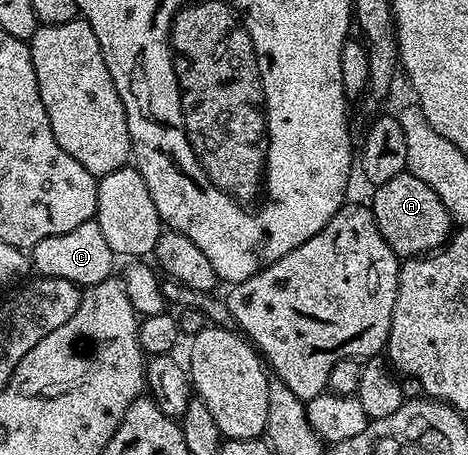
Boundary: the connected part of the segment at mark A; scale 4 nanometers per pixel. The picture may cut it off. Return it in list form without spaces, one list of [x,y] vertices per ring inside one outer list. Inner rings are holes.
[[[404,171],[396,174],[396,178],[388,178],[388,182],[377,185],[373,191],[372,207],[376,226],[384,242],[388,242],[388,246],[398,257],[413,258],[436,252],[450,239],[452,219],[449,210],[432,187],[412,173]]]

